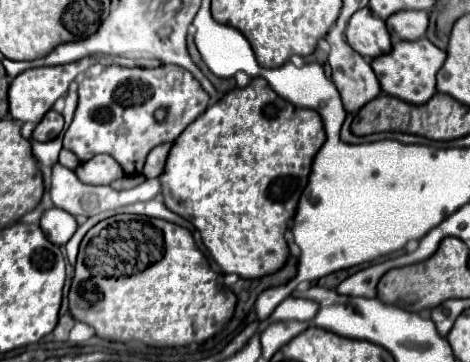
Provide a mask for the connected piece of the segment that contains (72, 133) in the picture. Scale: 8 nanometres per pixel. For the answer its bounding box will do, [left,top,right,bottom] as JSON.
[64,64,210,176]

